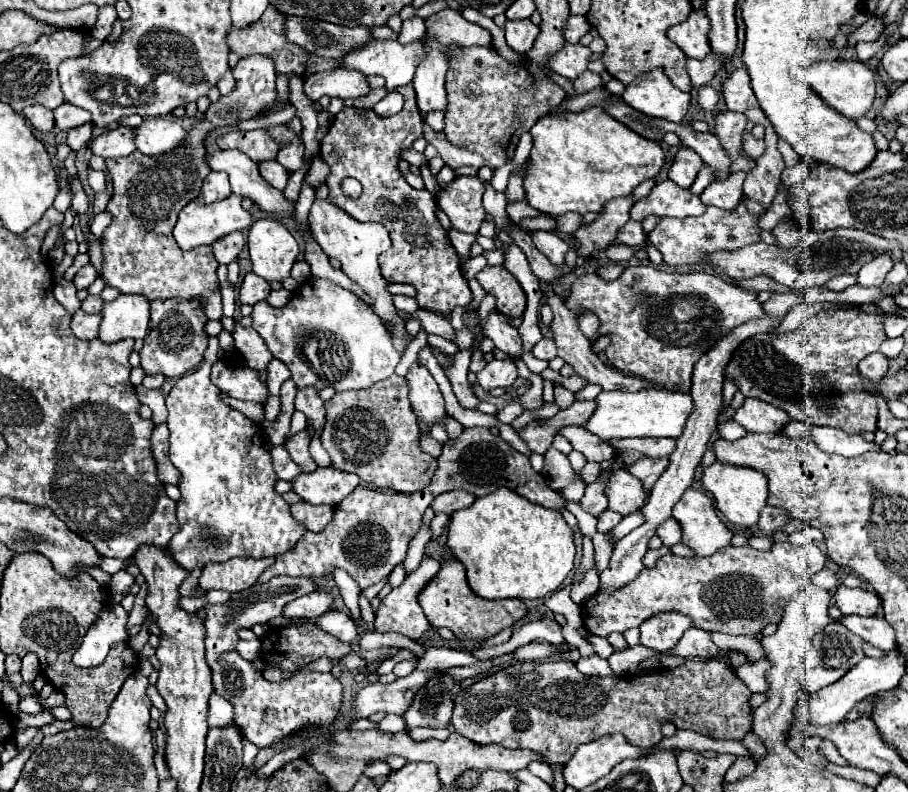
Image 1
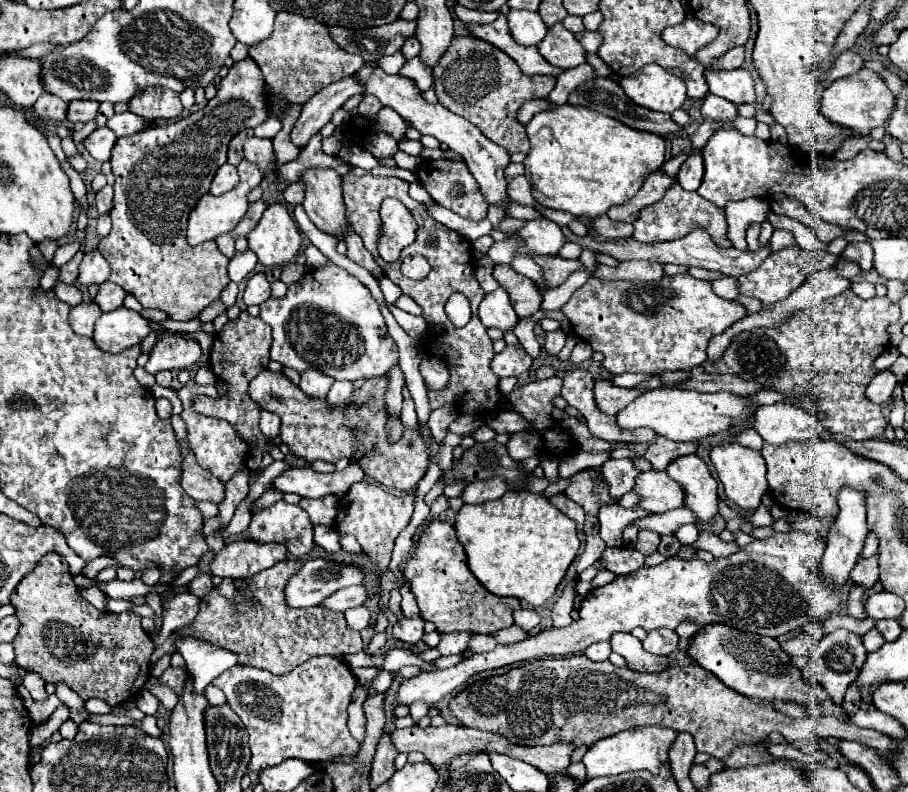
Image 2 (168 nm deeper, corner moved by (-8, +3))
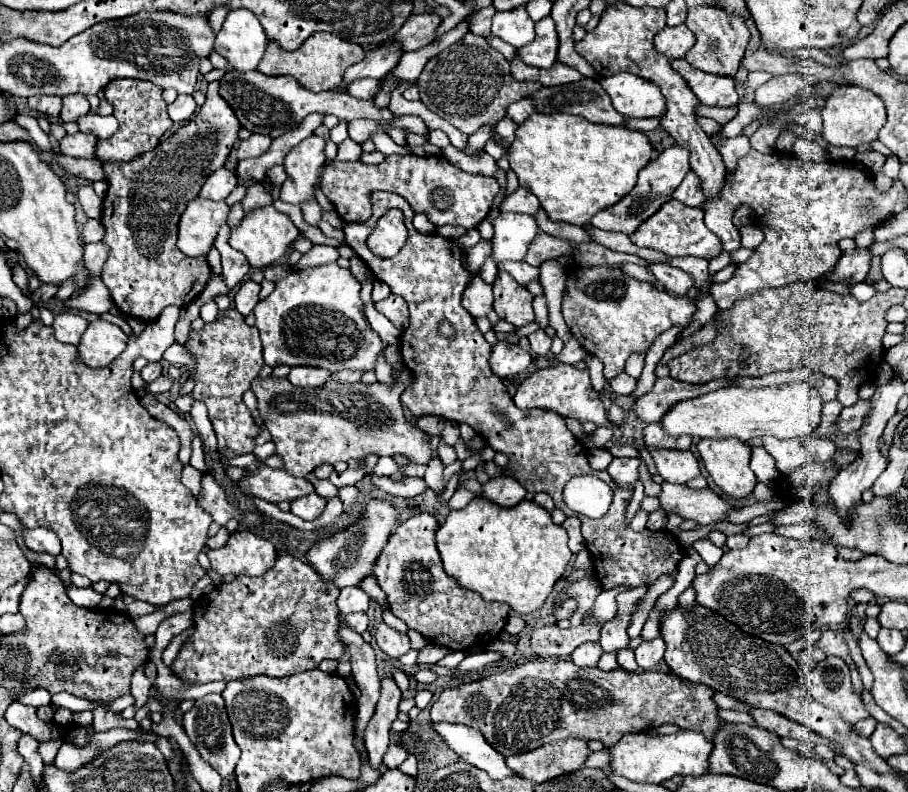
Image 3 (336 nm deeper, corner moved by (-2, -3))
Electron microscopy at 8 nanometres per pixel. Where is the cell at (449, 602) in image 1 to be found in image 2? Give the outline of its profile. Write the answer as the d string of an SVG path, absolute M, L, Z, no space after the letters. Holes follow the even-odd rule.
M430 519L418 535L414 553L404 567L404 577L420 607L424 621L436 625L438 633L470 631L492 635L514 623L512 613L520 609L520 601L512 597L498 597L488 593L472 575L466 563L464 549L456 539L456 531L448 521Z

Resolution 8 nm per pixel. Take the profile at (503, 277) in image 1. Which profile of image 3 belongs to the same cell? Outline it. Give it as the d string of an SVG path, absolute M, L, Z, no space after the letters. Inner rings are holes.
M498 271L492 287L494 287L494 311L500 315L500 319L516 327L534 321L532 293L526 287L522 287L510 273Z

